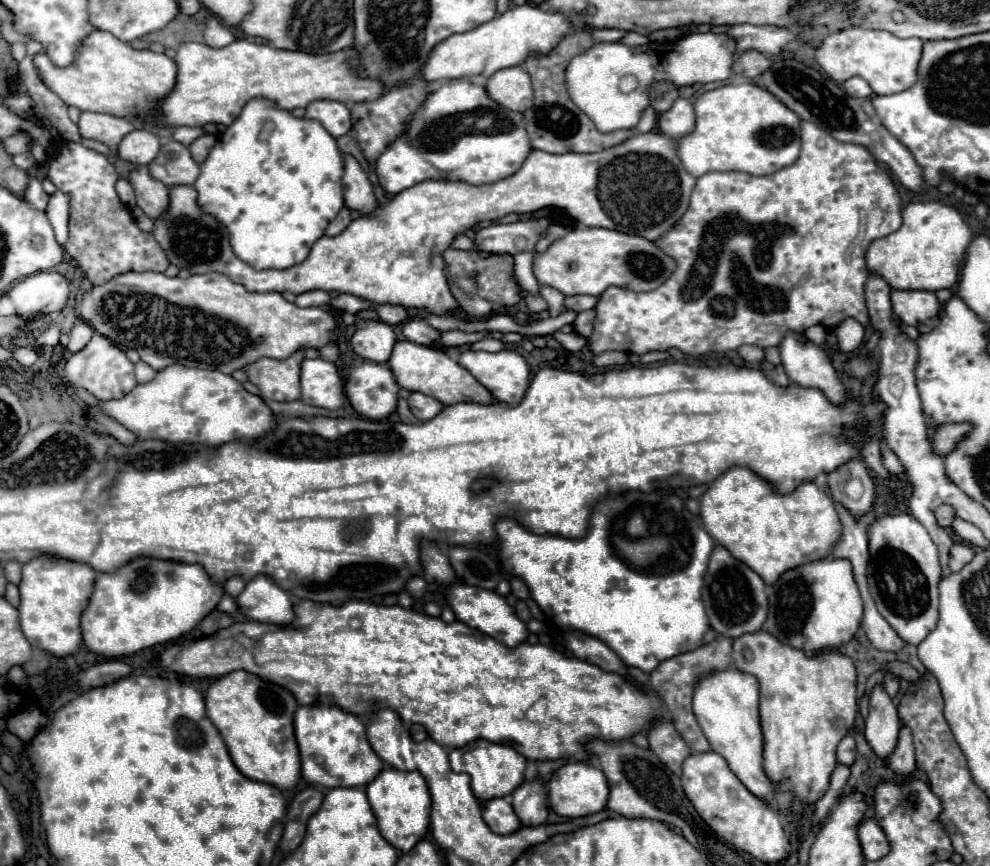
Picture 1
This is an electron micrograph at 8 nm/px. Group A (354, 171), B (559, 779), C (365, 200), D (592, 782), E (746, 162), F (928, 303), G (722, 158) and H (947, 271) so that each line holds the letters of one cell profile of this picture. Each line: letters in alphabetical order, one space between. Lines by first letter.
A C
B D
E G
F
H

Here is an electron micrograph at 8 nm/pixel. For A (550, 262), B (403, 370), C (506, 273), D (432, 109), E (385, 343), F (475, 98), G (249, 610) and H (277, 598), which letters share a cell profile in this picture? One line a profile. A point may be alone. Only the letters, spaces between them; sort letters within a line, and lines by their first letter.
A
B
C
D F
E
G H

